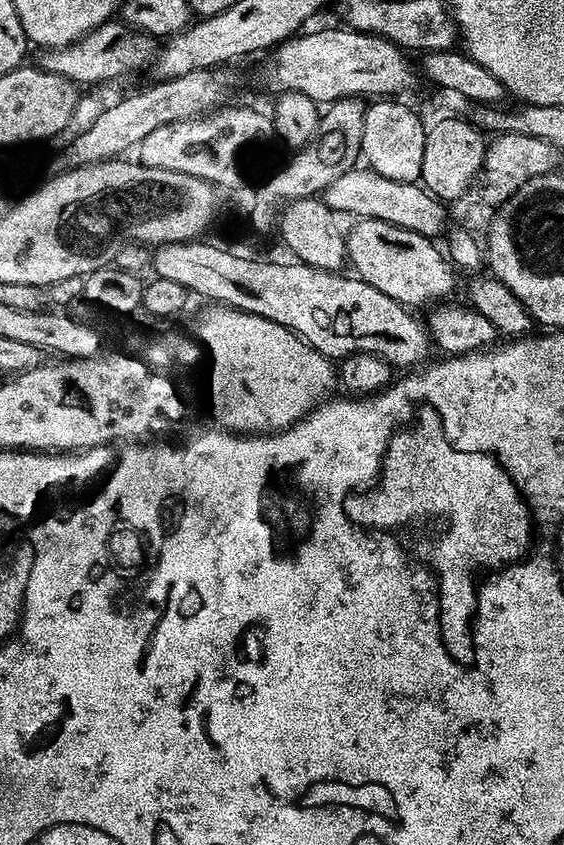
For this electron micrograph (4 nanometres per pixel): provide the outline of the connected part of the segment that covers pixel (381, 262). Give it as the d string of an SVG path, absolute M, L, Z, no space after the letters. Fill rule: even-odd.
M360 218L353 224L356 225L349 227L346 232L346 260L350 268L352 264L351 271L374 286L374 290L382 290L382 294L412 310L416 310L419 304L432 306L451 297L448 295L456 288L457 273L447 255L441 249L439 252L429 237L402 226L394 226L385 220Z

